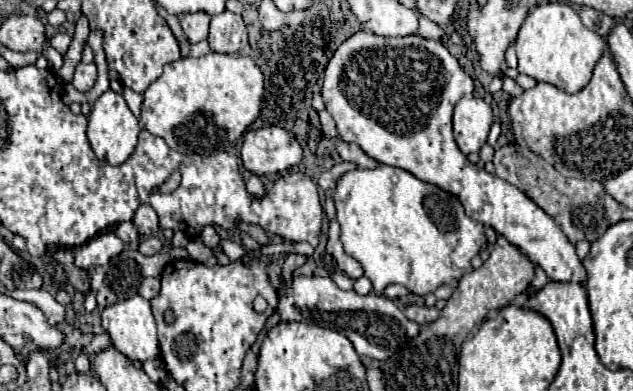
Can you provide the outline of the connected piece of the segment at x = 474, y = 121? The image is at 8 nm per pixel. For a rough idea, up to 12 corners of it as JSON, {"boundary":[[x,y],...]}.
{"boundary":[[476,96],[454,108],[454,138],[464,154],[480,152],[492,108]]}

